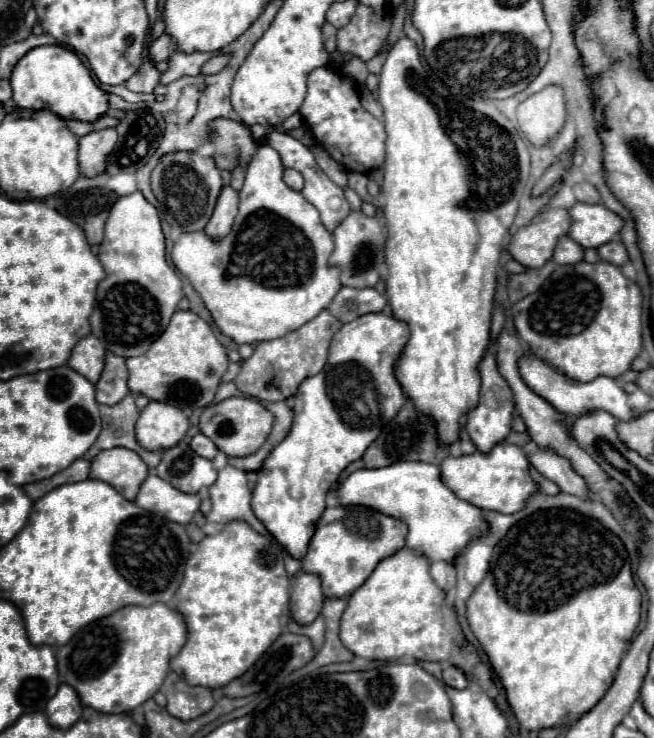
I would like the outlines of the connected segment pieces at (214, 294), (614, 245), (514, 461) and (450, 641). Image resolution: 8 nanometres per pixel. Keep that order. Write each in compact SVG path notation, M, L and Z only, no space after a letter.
M260 145L246 169L244 187L240 191L240 209L230 235L222 241L212 241L204 231L182 233L170 253L174 267L198 291L218 329L238 345L270 341L296 331L324 311L342 287L340 267L328 265L334 251L332 235L320 223L316 207L308 203L302 193L290 189L282 181L282 173L284 165L278 151L270 145Z
M614 239L612 243L606 243L604 247L598 247L598 253L604 261L608 261L612 265L624 265L624 263L630 261L628 251L626 251L626 247L620 239Z
M498 443L488 455L474 453L462 457L448 457L442 461L442 481L454 491L462 501L468 501L486 511L498 513L518 513L526 507L526 501L540 491L538 483L530 477L530 463L518 445Z
M400 549L396 555L378 563L366 583L356 589L340 621L340 641L356 657L370 661L450 661L474 679L490 699L496 687L490 677L490 667L480 661L470 645L462 645L462 633L456 613L446 603L444 591L436 587L430 573L430 561L410 549Z

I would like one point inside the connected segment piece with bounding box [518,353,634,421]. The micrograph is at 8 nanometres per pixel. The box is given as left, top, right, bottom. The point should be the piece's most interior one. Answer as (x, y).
(571, 397)

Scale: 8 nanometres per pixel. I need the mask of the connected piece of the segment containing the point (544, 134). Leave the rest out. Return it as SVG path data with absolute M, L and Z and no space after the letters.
M548 85L546 89L530 95L518 105L516 119L528 143L534 147L544 147L564 127L564 89L560 85Z

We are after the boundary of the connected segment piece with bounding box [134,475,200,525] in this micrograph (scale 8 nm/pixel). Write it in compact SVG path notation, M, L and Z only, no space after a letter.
M148 475L148 479L140 485L134 503L152 515L186 525L192 521L192 515L200 507L200 495L184 495L170 483L164 483L164 479Z

